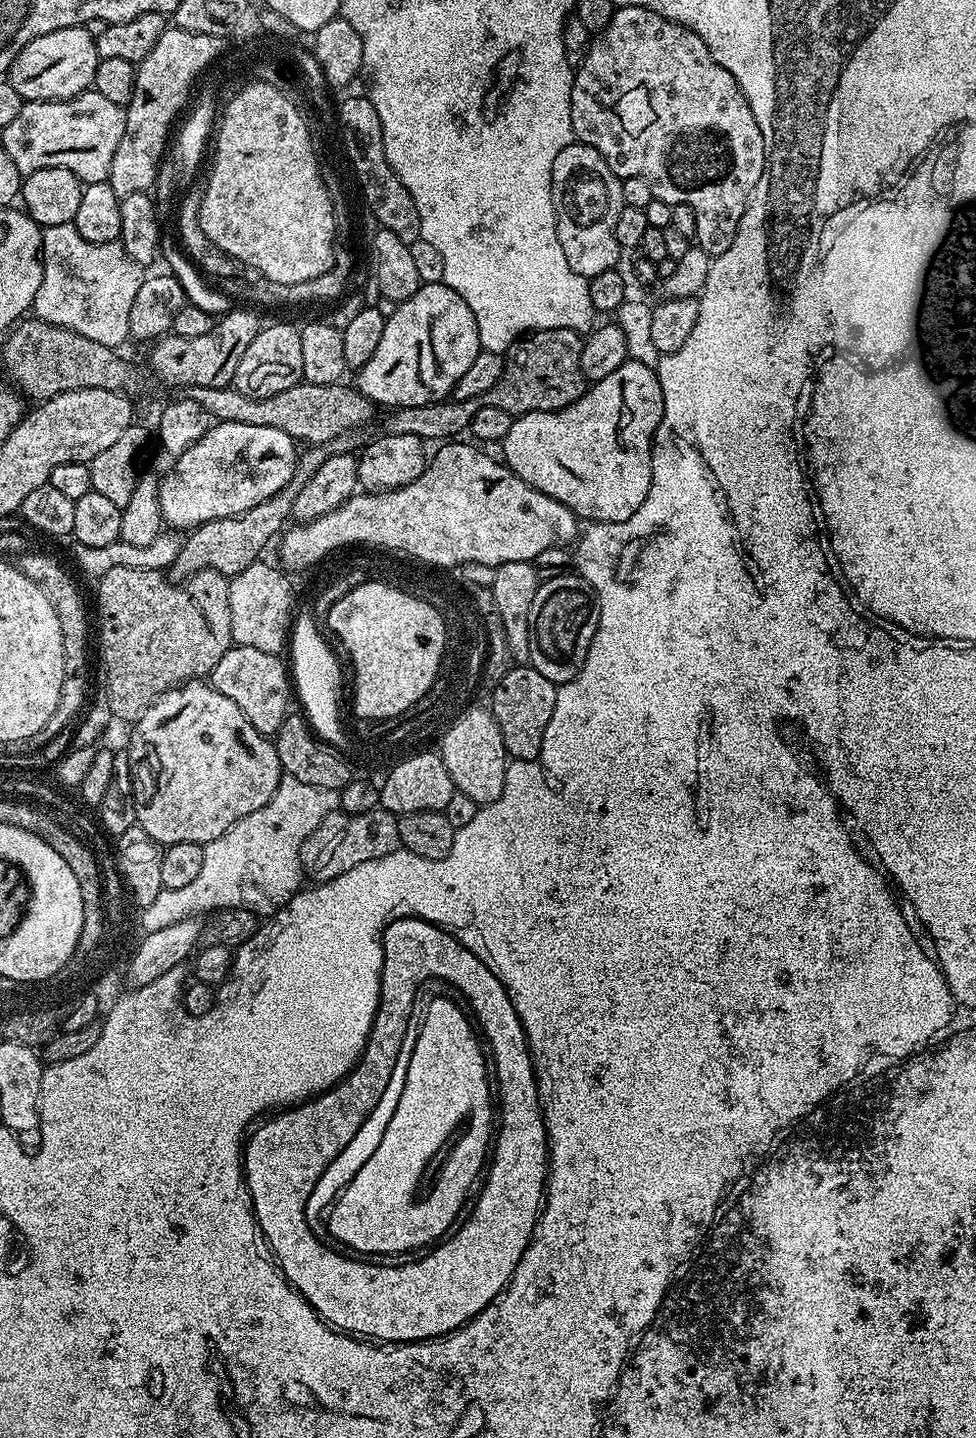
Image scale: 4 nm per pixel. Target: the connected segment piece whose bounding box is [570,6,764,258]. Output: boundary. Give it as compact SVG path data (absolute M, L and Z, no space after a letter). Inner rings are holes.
M642 6L617 7L610 18L610 26L606 26L606 30L595 33L591 37L584 53L584 60L575 69L570 94L570 122L573 137L579 143L598 150L598 154L602 154L602 158L607 160L614 175L621 178L626 176L646 178L646 182L650 182L655 199L670 205L690 206L690 210L694 210L696 215L695 243L707 256L714 258L718 254L726 254L726 250L730 250L730 242L734 242L734 234L742 222L744 211L748 209L748 200L756 189L752 184L752 140L756 140L756 177L761 179L764 173L764 139L762 130L758 130L754 110L750 110L750 102L746 102L734 74L730 74L730 70L718 66L718 62L714 62L706 42L702 38L698 38L698 34L694 34L694 30L690 30L678 22L670 22L666 18L662 18L662 14L658 14L654 10L646 10Z

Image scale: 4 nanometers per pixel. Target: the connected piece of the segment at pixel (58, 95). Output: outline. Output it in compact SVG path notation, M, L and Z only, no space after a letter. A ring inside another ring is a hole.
M84 26L54 30L20 45L12 56L6 80L24 102L30 100L69 100L92 88L100 57L96 55L93 33Z

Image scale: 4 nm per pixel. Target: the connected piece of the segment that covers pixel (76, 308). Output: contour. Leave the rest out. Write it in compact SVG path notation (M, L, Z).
M72 223L50 226L42 232L42 259L42 286L38 286L38 294L31 307L35 319L74 330L74 334L82 334L82 338L94 338L94 342L102 342L102 346L107 348L119 349L120 344L130 340L130 305L134 302L134 294L138 294L142 268L125 254L120 243L86 242Z

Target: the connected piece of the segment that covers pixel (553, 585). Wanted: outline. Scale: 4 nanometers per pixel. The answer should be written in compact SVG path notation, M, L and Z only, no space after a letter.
M579 574L543 581L538 594L534 594L534 606L530 610L531 667L557 686L573 680L586 662L599 617L600 605L594 590Z

